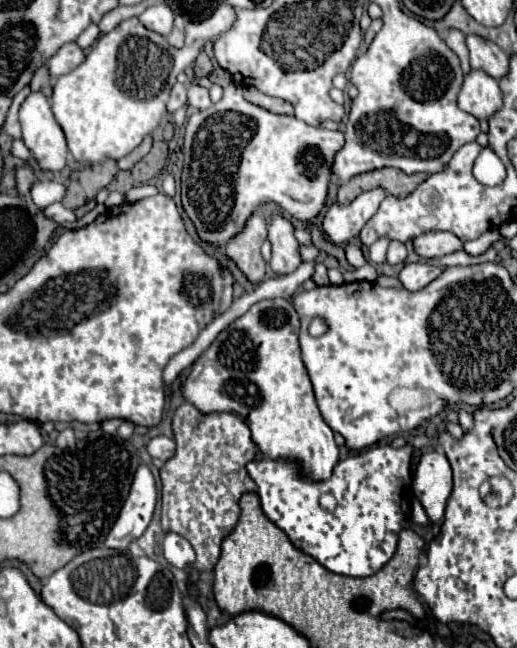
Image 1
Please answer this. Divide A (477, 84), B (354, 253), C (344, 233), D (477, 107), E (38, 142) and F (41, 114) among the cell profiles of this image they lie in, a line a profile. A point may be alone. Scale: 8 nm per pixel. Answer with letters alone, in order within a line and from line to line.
A D
B
C
E F

